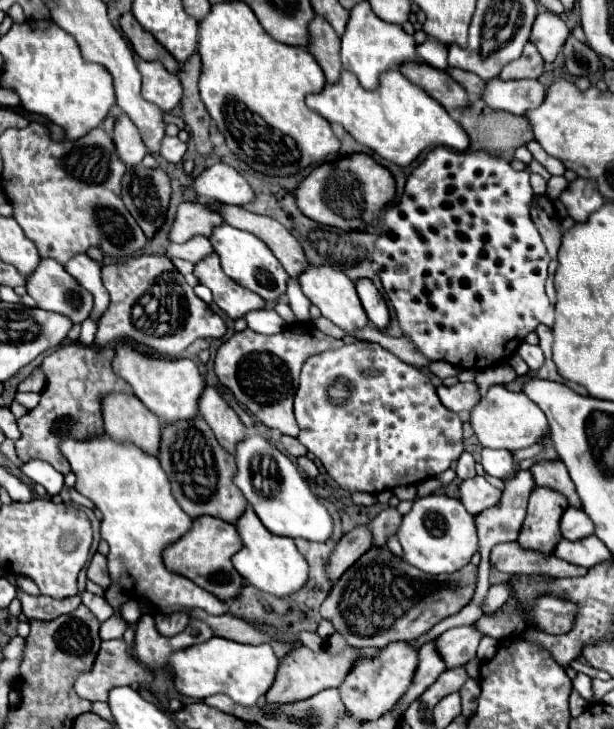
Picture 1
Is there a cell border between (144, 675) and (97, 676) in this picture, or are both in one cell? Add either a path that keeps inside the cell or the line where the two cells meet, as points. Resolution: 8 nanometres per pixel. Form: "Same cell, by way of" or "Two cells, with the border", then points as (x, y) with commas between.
Same cell, by way of (120, 679)

